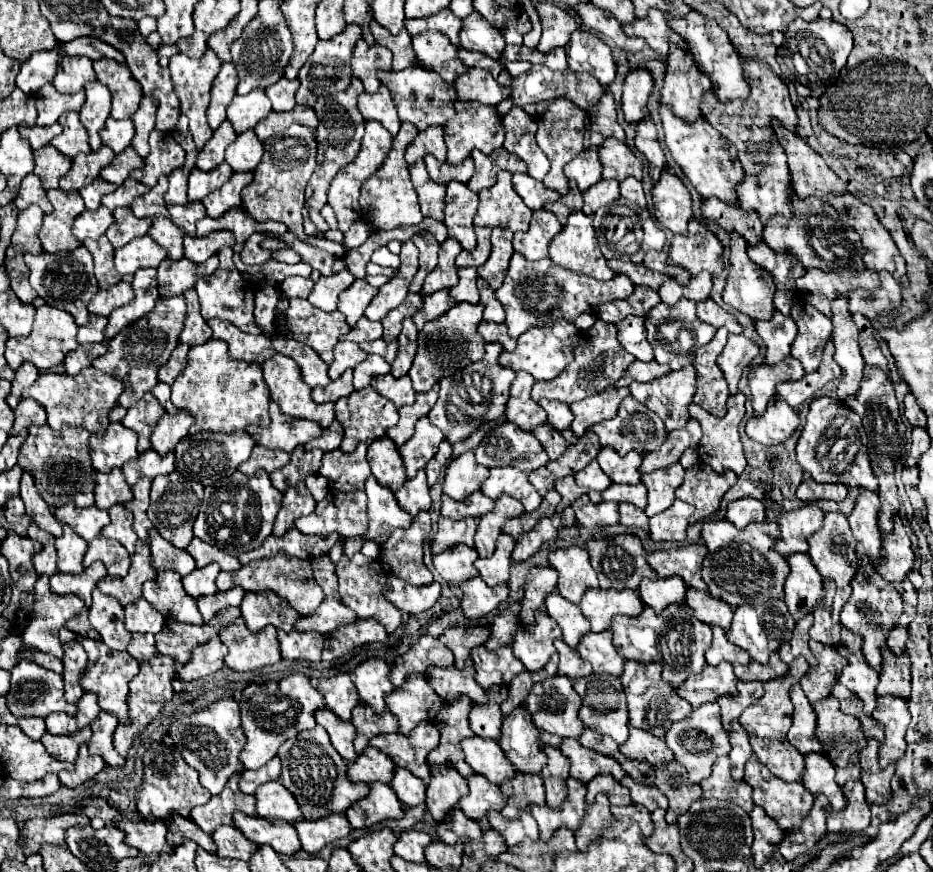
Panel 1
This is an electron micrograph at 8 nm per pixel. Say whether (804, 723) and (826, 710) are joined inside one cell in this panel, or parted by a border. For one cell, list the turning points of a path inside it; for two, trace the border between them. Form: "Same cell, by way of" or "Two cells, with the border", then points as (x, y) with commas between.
Two cells, with the border (813, 705), (813, 709), (816, 713), (817, 718), (817, 726), (815, 727), (815, 733), (816, 736), (819, 738), (819, 741), (823, 744), (824, 755)

